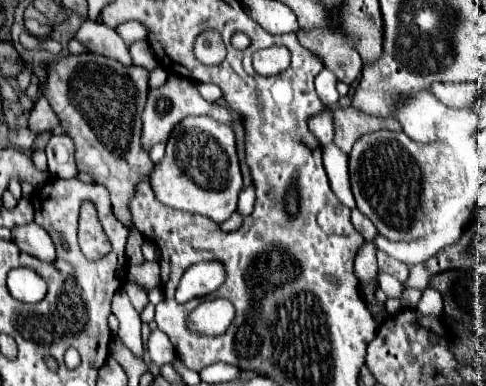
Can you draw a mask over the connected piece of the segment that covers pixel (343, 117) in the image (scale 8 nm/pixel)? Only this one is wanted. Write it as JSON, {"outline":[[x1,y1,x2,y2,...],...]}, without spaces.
{"outline":[[352,107,337,108,334,114,334,145,338,145,344,153,352,149,352,143,366,133,390,129,390,131,402,131,400,123,393,117,374,117,366,115]]}

